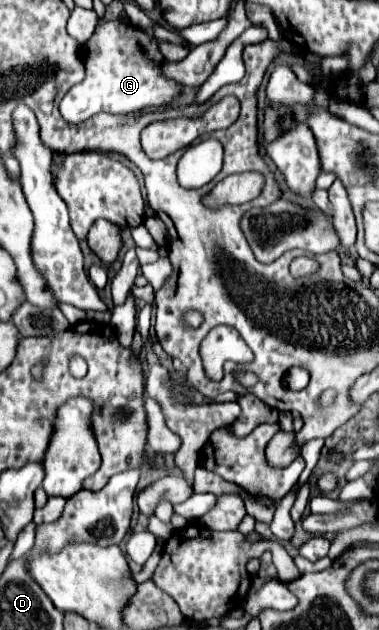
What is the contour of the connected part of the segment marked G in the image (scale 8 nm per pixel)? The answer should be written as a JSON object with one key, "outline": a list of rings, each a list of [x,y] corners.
{"outline":[[[122,19],[106,21],[96,27],[90,41],[84,45],[86,51],[86,79],[74,85],[60,103],[62,117],[78,125],[96,113],[126,115],[148,107],[170,105],[182,85],[160,77],[160,65],[164,57],[156,49],[154,37],[148,37],[142,29],[126,25]]]}

